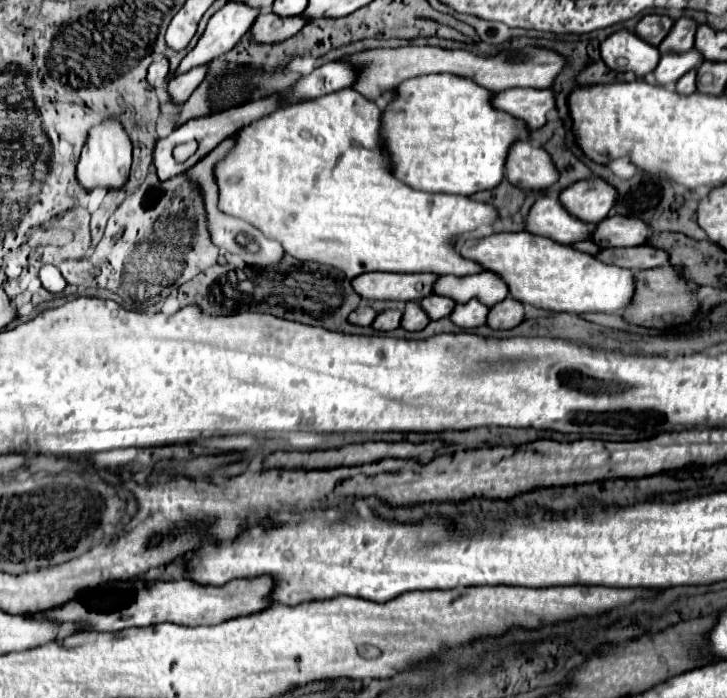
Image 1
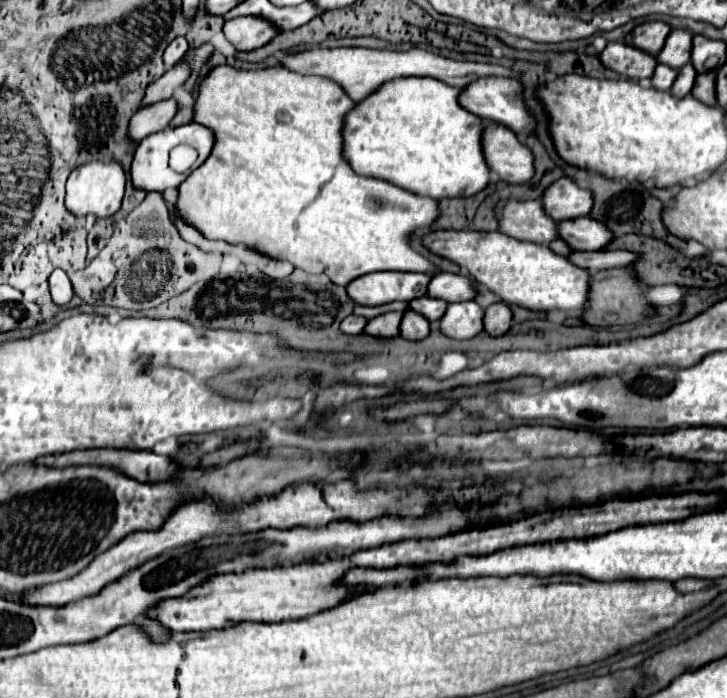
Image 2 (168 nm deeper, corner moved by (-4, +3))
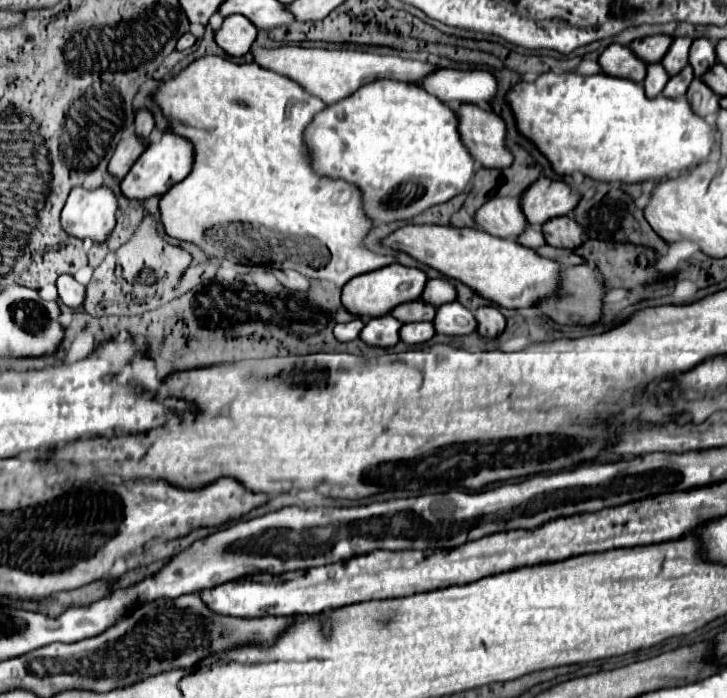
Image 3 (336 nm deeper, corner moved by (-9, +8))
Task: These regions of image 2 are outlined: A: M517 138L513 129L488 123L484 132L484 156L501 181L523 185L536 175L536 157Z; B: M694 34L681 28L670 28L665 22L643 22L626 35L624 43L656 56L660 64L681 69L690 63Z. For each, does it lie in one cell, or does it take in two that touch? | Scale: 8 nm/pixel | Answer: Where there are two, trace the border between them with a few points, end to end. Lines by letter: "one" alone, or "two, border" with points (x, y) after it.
A: one
B: two, border (671, 28), (664, 43), (656, 57)

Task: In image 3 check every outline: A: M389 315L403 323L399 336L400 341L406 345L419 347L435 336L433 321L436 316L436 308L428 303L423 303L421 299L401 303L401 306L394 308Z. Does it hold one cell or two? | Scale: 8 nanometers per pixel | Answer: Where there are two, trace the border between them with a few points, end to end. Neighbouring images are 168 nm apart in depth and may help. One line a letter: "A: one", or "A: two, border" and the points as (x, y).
A: two, border (432, 322), (420, 321), (403, 324)

